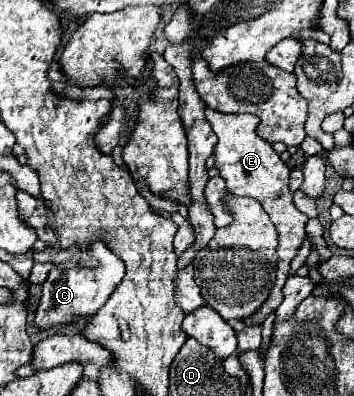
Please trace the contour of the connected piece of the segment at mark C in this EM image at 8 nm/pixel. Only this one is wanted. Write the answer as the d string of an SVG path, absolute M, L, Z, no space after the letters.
M95 242L89 248L89 254L99 260L99 266L93 270L85 270L85 268L65 270L59 266L51 268L49 278L43 284L43 294L33 320L33 326L37 330L59 330L59 328L71 326L77 318L95 316L97 310L107 302L109 294L113 294L113 290L119 286L125 274L123 262L117 256L113 256L113 252L103 246L103 242Z

